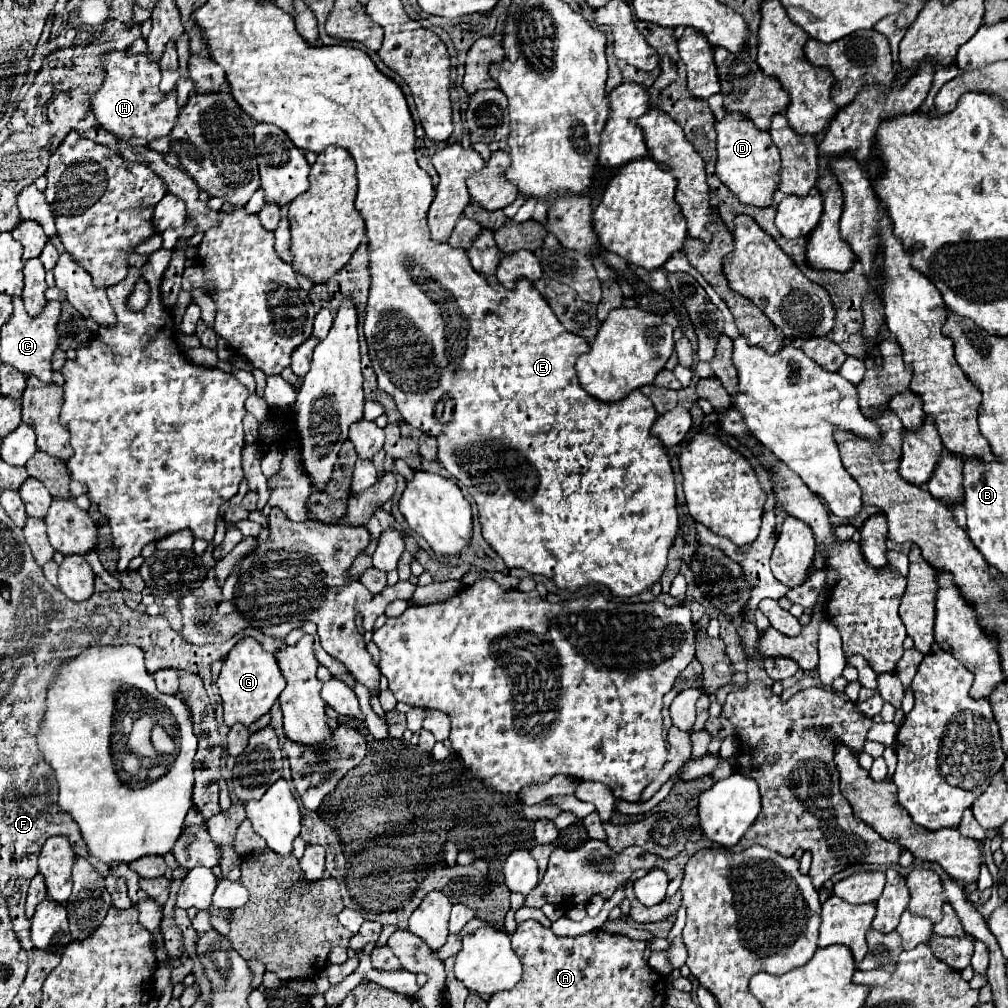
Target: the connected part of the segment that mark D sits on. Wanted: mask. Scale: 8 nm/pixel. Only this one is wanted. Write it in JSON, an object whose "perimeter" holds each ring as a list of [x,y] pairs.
{"perimeter":[[[727,113],[715,123],[717,129],[717,177],[745,205],[771,207],[773,193],[779,189],[779,151],[767,131],[757,131],[751,119],[739,113]]]}

